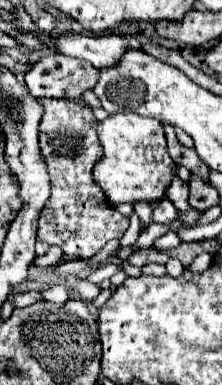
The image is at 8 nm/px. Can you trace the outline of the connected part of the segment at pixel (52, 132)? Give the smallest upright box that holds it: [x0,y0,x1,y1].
[38,99,128,259]

